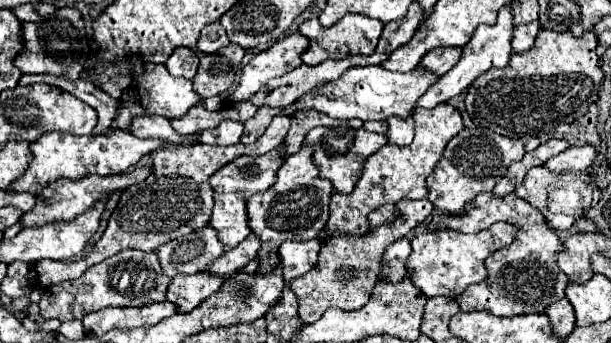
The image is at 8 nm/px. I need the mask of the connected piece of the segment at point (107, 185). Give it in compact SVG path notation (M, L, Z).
M153 166L149 168L137 168L133 172L125 172L121 176L89 176L89 178L79 178L77 182L69 182L69 178L59 178L57 182L51 182L43 192L41 196L37 198L37 204L31 212L27 212L23 218L21 218L21 224L23 226L43 226L43 224L49 224L49 222L57 222L57 220L73 220L75 216L79 216L83 210L91 208L97 200L101 200L103 196L107 194L113 194L115 190L121 190L121 188L127 188L135 182L143 182L149 174L153 172Z

